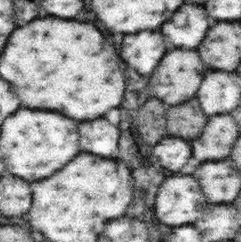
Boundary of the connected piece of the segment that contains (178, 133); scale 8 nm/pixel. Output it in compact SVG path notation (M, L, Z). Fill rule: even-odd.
M192 98L183 104L169 106L165 118L168 133L180 139L197 138L208 121L199 99Z

